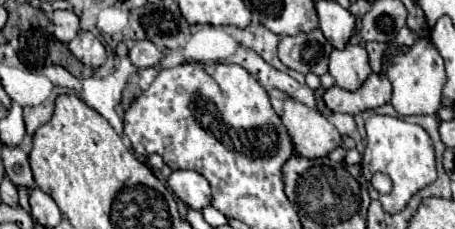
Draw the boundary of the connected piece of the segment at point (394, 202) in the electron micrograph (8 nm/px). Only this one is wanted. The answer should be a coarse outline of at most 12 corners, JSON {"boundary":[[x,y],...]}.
{"boundary":[[390,115],[366,121],[362,175],[394,181],[368,189],[386,213],[436,179],[434,147],[420,125]]}

